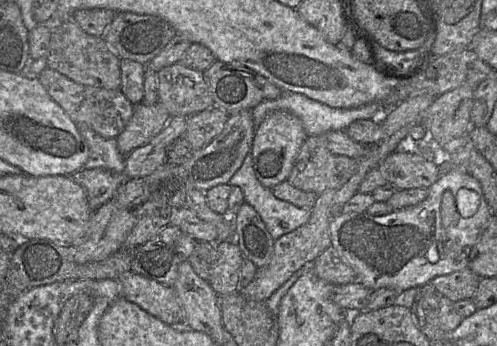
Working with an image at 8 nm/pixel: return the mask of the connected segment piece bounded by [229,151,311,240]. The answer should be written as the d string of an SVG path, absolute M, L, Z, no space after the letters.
M250 151L229 184L241 188L244 201L255 209L274 240L304 225L311 217L311 209L299 208L276 198L271 189L260 183L253 169Z

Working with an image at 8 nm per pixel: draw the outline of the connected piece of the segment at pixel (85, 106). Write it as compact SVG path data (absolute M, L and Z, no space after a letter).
M48 67L37 78L50 97L66 112L72 121L86 124L104 138L117 138L132 117L134 105L120 89L109 90L85 86Z

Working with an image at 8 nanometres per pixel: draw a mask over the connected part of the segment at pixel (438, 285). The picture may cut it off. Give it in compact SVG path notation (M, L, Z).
M468 267L451 274L437 276L429 283L440 296L445 296L452 302L472 299L477 290L480 277Z

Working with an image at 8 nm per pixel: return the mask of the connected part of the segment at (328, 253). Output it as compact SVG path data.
M332 245L315 259L313 268L317 277L333 285L357 281L354 269L341 258Z

